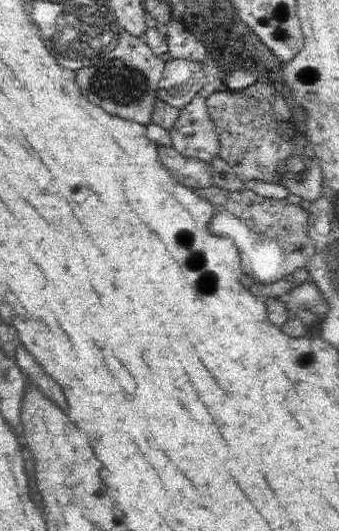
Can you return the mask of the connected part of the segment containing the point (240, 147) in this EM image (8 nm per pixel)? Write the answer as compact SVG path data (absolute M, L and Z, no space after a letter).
M261 75L250 86L240 90L222 89L212 92L206 98L206 105L210 119L219 134L220 154L239 176L239 179L249 184L253 180L276 183L280 177L278 165L284 164L289 155L294 155L291 137L295 134L296 127L292 122L292 109L288 107L286 99L276 95L276 87L268 84L268 76Z

